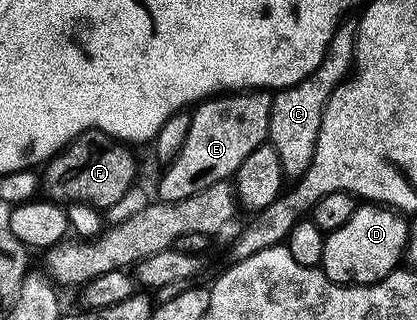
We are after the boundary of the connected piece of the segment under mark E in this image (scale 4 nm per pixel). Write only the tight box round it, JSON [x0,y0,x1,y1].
[159,92,272,203]

